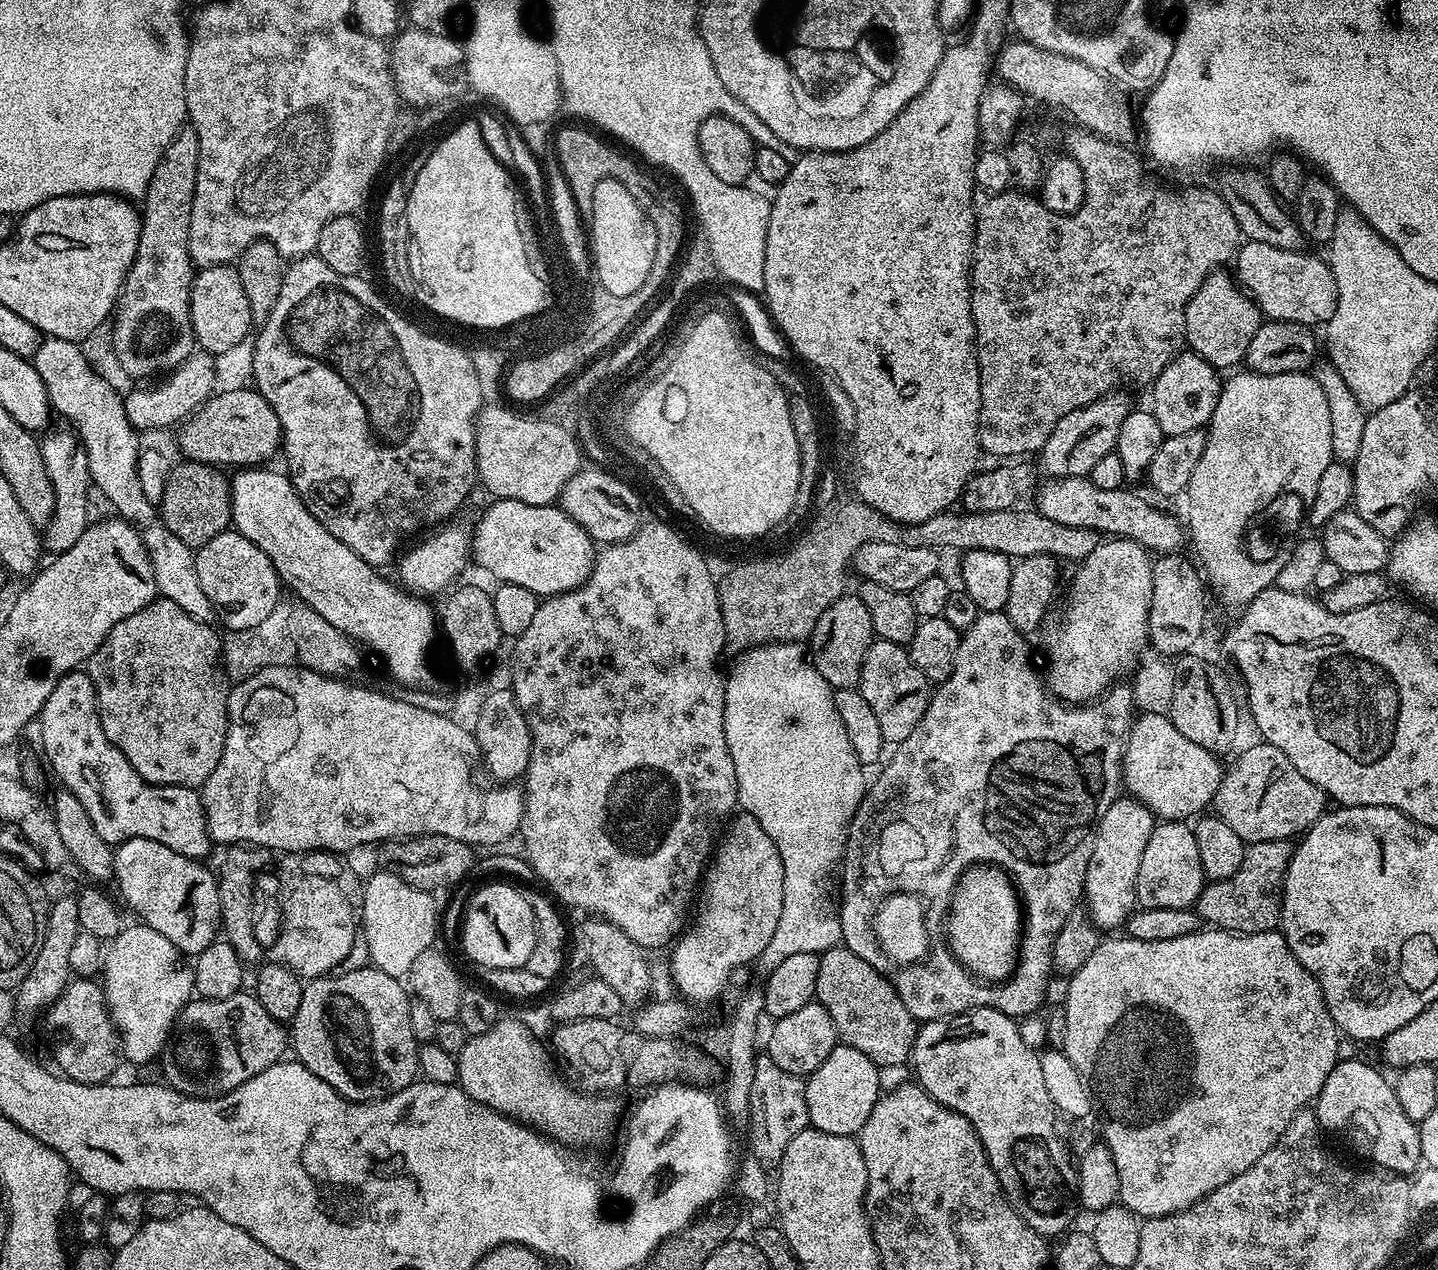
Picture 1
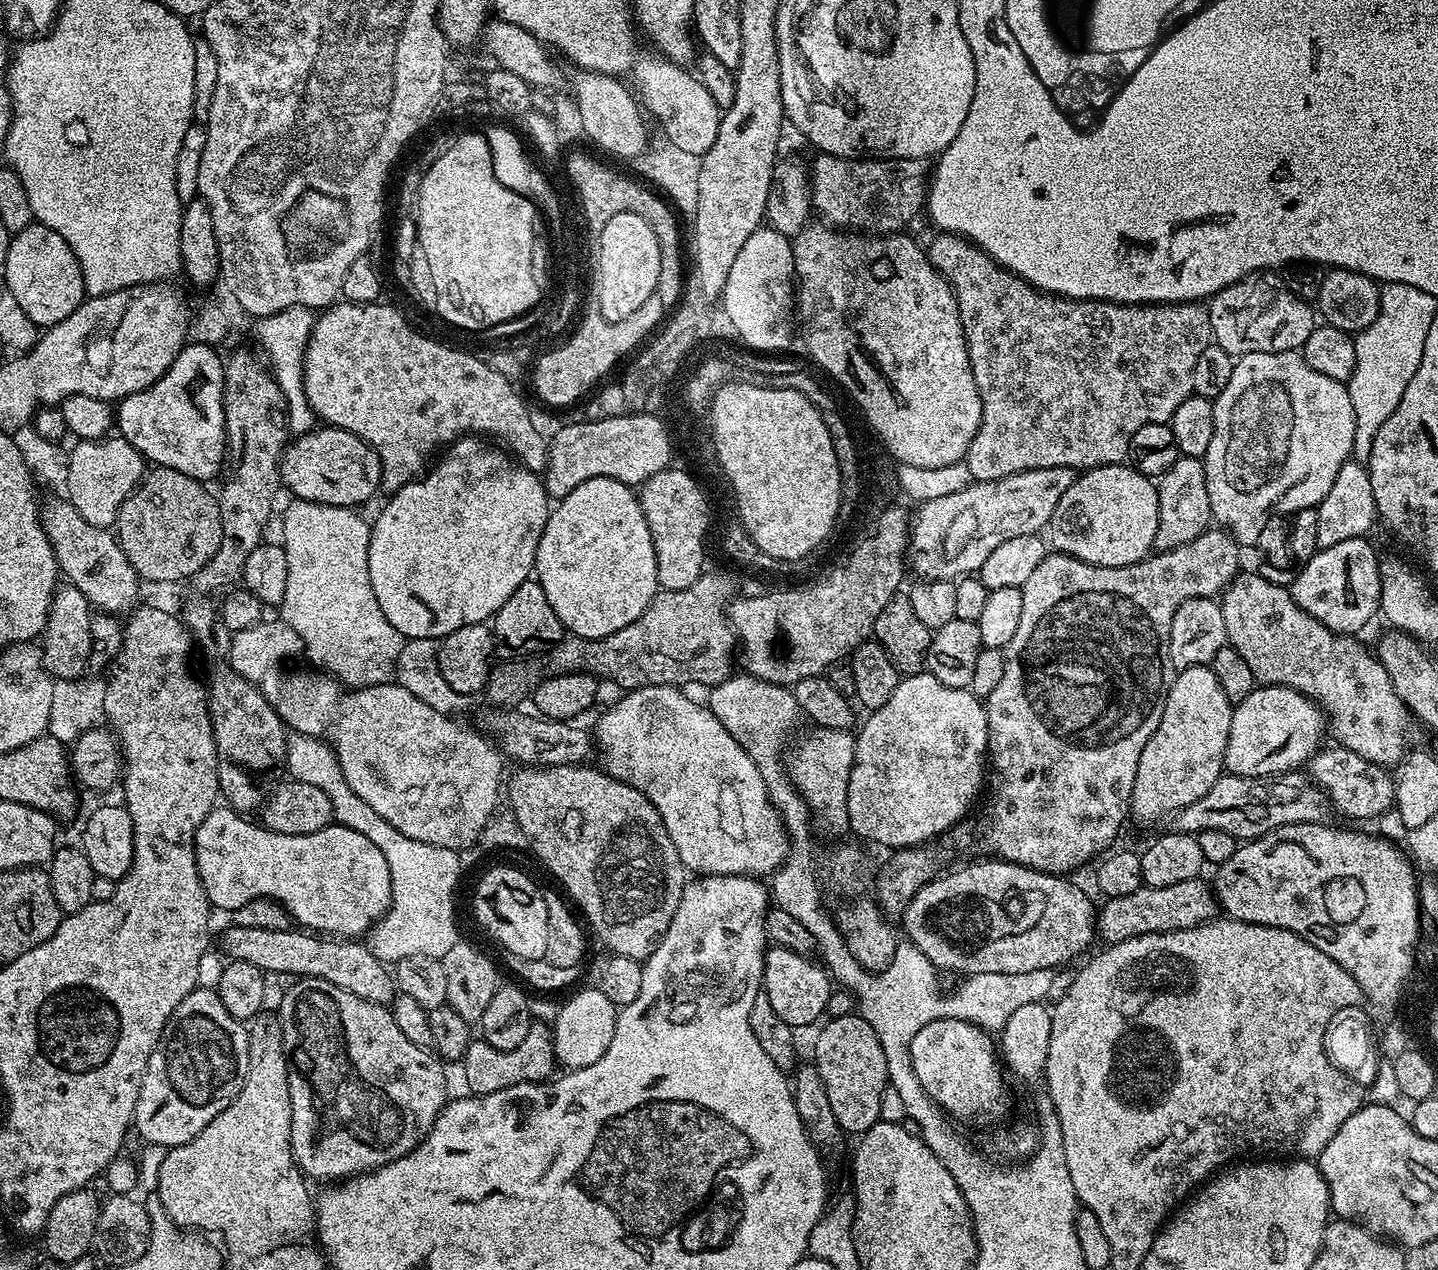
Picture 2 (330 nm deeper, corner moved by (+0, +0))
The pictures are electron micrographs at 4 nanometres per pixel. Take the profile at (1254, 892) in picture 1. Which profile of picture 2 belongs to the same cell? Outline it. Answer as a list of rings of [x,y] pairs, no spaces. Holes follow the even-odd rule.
[[[1204,878],[1177,882],[1174,886],[1158,886],[1149,888],[1142,886],[1134,890],[1134,894],[1109,896],[1099,905],[1094,917],[1094,928],[1104,939],[1105,945],[1126,942],[1131,936],[1142,934],[1158,934],[1159,932],[1173,932],[1186,930],[1199,924],[1207,924],[1218,916],[1218,905],[1214,895],[1214,888]]]

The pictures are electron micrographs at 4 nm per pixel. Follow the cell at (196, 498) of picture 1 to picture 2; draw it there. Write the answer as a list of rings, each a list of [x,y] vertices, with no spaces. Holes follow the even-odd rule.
[[[153,467],[140,481],[135,492],[122,502],[114,525],[114,535],[120,541],[126,558],[141,581],[153,580],[156,584],[172,584],[175,580],[191,581],[214,554],[222,542],[222,518],[217,497],[207,492],[205,485],[173,468]]]

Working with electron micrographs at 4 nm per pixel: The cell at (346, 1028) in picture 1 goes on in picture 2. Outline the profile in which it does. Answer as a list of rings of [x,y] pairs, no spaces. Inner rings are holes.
[[[300,978],[278,1005],[278,1019],[284,1025],[284,1048],[288,1051],[288,1077],[290,1078],[290,1106],[292,1107],[292,1153],[305,1177],[324,1182],[340,1182],[345,1178],[359,1176],[362,1172],[372,1172],[383,1164],[410,1155],[420,1144],[422,1137],[434,1126],[445,1104],[450,1099],[448,1080],[444,1077],[445,1065],[429,1049],[414,1046],[398,1030],[391,1011],[383,1004],[375,1004],[360,998],[348,990],[339,989],[324,980]]]

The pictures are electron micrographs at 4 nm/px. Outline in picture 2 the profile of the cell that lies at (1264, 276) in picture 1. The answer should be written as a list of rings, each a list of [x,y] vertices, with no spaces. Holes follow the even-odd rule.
[[[1272,270],[1253,272],[1226,286],[1206,304],[1210,314],[1212,339],[1234,358],[1255,352],[1295,352],[1318,326],[1313,305],[1288,289],[1283,275]]]

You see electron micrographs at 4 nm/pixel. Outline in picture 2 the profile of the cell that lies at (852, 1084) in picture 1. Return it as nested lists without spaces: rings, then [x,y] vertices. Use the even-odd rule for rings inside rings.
[[[858,1014],[834,1016],[827,1022],[829,1024],[816,1036],[814,1063],[841,1129],[845,1133],[863,1134],[882,1118],[880,1107],[884,1104],[884,1092],[886,1096],[889,1087],[882,1042],[878,1042],[878,1034],[874,1034],[870,1022]]]

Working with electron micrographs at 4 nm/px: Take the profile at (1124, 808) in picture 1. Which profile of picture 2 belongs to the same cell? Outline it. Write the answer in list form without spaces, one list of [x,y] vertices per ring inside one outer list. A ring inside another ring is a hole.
[[[1199,664],[1193,668],[1181,668],[1175,673],[1168,697],[1162,710],[1162,722],[1158,722],[1158,730],[1146,742],[1142,749],[1142,758],[1138,758],[1138,774],[1134,774],[1134,790],[1130,816],[1134,821],[1141,820],[1148,824],[1151,820],[1160,820],[1163,816],[1171,817],[1181,808],[1190,806],[1190,802],[1198,802],[1214,782],[1225,771],[1224,755],[1226,742],[1230,738],[1230,722],[1232,721],[1233,701],[1228,700],[1222,682],[1212,673],[1211,667]]]

